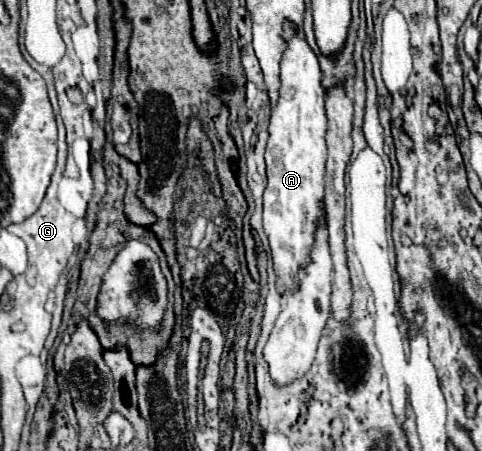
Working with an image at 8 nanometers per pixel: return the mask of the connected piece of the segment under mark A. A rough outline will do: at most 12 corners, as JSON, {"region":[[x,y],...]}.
{"region":[[283,23],[263,227],[279,293],[323,215],[325,87]]}

